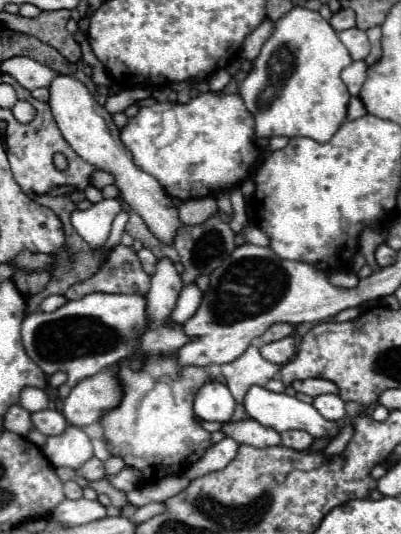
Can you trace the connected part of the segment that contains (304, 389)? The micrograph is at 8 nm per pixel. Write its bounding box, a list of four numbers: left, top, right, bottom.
[291,379,339,397]

